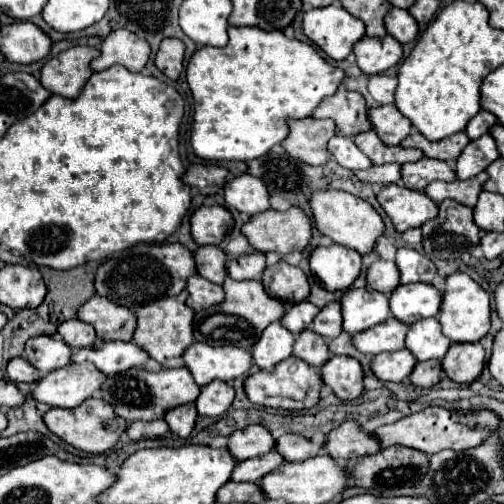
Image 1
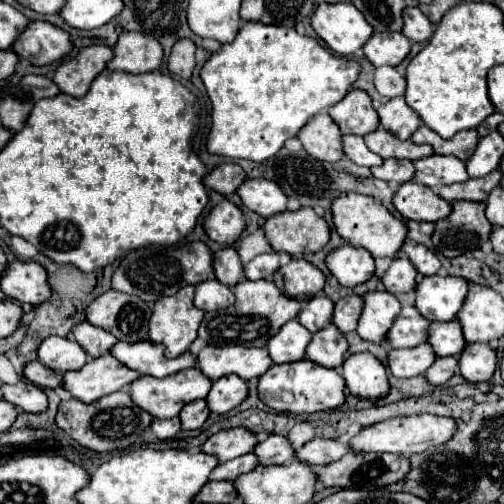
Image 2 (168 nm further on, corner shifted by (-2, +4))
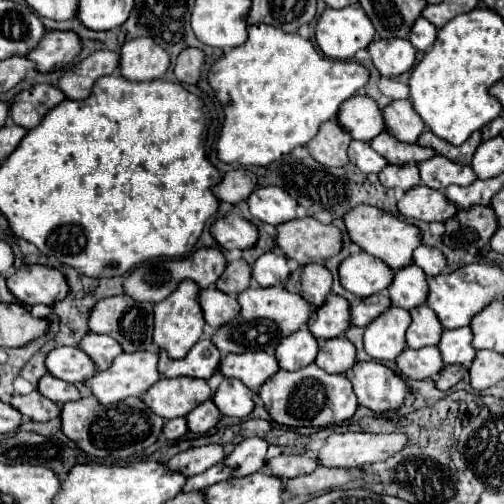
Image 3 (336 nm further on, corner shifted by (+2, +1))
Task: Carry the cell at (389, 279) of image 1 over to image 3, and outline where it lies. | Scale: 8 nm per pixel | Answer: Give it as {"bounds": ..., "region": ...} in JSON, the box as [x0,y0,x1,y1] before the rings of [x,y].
{"bounds":[388,264,428,310],"region":[[[408,264],[394,274],[392,286],[388,288],[394,306],[412,310],[426,302],[428,298],[428,276],[420,266]]]}

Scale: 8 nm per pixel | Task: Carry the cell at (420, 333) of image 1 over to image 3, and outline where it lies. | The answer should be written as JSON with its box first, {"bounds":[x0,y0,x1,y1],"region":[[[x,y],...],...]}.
{"bounds":[438,328,476,366],"region":[[[470,328],[444,330],[438,348],[440,348],[446,364],[470,366],[472,358],[476,356],[476,350],[472,348],[472,330]]]}

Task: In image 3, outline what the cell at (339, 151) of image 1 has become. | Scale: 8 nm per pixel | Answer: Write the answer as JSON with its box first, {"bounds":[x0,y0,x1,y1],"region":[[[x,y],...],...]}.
{"bounds":[348,140,388,174],"region":[[[352,140],[348,148],[348,156],[350,162],[356,164],[364,174],[378,174],[382,168],[388,166],[388,162],[368,142]]]}

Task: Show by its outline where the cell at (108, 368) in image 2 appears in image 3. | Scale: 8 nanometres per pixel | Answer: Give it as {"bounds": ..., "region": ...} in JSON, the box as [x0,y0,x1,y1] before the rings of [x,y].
{"bounds":[86,352,160,402],"region":[[[158,352],[120,354],[114,364],[86,380],[100,402],[122,402],[128,396],[142,396],[154,382],[160,380]]]}

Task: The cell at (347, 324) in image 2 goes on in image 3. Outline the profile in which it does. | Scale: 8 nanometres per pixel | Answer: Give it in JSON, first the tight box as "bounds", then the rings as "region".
{"bounds":[352,294,392,326],"region":[[[384,294],[368,296],[360,304],[352,306],[352,322],[354,322],[354,326],[368,326],[374,318],[384,314],[384,310],[388,310],[390,306],[392,306],[392,302]]]}

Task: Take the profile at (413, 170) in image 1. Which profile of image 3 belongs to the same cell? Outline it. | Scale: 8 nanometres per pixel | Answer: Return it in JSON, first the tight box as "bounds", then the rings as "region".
{"bounds":[418,156,476,190],"region":[[[434,156],[430,160],[424,160],[418,164],[418,168],[420,168],[422,184],[426,184],[434,190],[444,190],[450,184],[468,186],[476,180],[476,174],[470,166],[454,164],[444,156]]]}

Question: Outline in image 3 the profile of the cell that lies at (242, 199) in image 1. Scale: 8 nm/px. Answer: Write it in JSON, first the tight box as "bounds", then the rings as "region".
{"bounds":[248,186,298,226],"region":[[[278,186],[256,188],[248,198],[248,206],[254,218],[278,226],[296,218],[298,202]]]}

